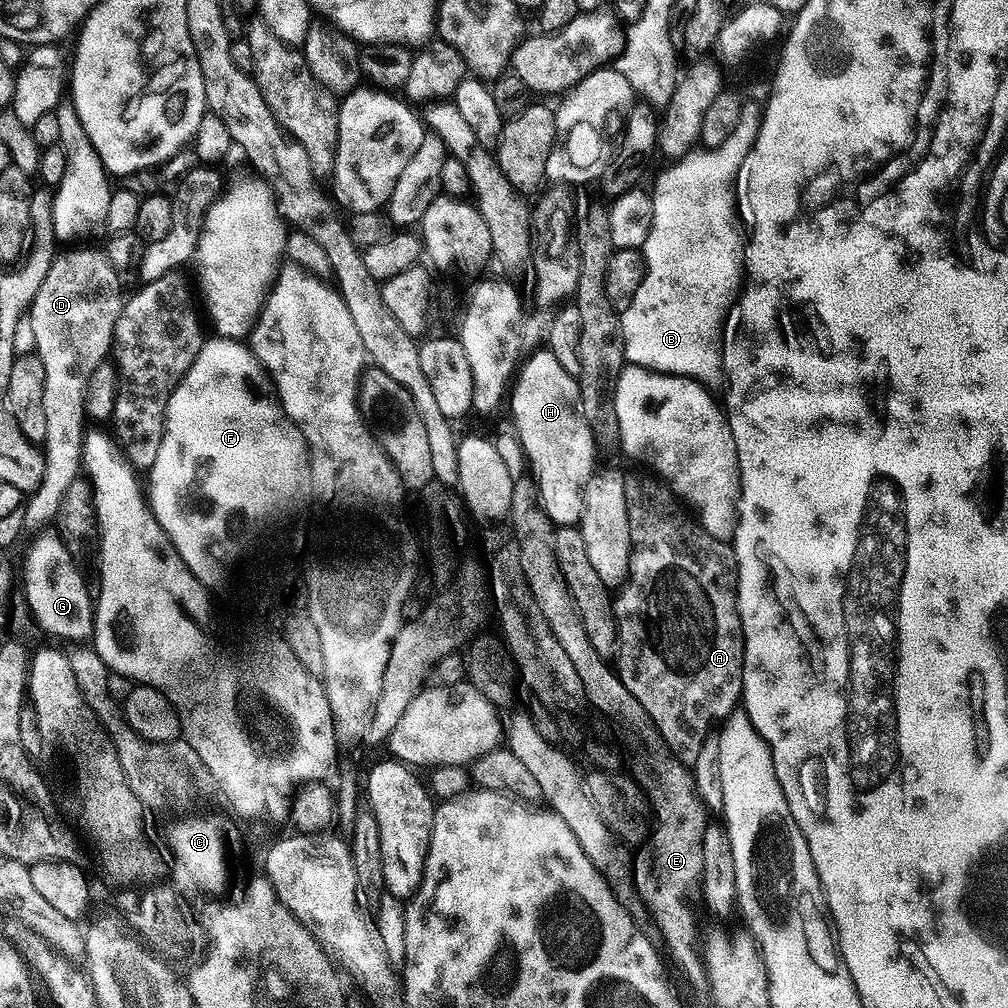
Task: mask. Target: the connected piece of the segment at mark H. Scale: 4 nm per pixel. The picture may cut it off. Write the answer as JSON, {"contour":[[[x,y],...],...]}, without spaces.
{"contour":[[[536,350],[532,357],[519,365],[510,388],[510,404],[512,400],[512,420],[516,423],[514,435],[520,441],[531,479],[536,486],[536,494],[540,506],[549,520],[556,526],[579,525],[584,509],[584,491],[590,482],[592,473],[597,471],[596,443],[592,423],[583,413],[580,397],[580,381],[572,376],[558,358],[550,350]]]}

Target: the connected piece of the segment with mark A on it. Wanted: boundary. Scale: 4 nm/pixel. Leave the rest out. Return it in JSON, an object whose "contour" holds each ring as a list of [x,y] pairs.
{"contour":[[[625,475],[626,486],[626,510],[630,518],[630,566],[628,578],[620,585],[614,596],[612,613],[616,616],[616,654],[614,667],[620,676],[622,686],[642,702],[642,710],[650,714],[654,726],[660,731],[660,737],[670,746],[675,756],[689,766],[693,766],[698,760],[698,754],[702,753],[705,743],[710,740],[708,731],[712,723],[723,722],[728,719],[731,712],[737,711],[744,695],[744,683],[742,682],[742,670],[744,669],[744,631],[740,625],[740,611],[736,605],[736,549],[726,540],[714,538],[704,529],[699,519],[682,503],[679,496],[672,491],[665,481],[655,475],[631,476]]]}

